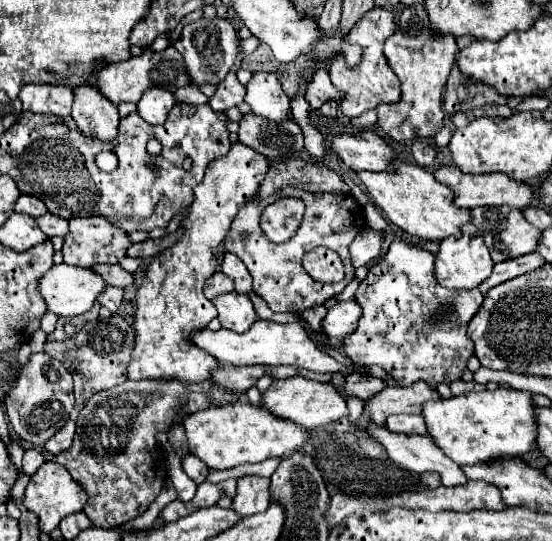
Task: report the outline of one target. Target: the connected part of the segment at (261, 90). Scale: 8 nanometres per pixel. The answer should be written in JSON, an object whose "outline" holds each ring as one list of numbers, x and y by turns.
{"outline":[[255,72,247,82,245,102,251,110,267,120,281,122,287,120,289,98,281,88,281,80,273,72]]}

